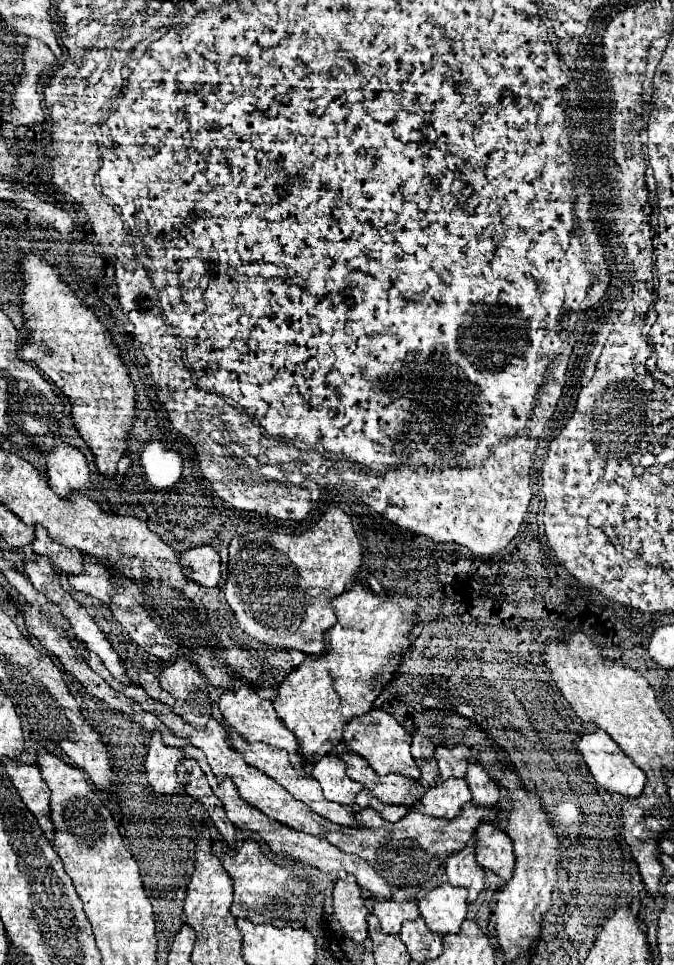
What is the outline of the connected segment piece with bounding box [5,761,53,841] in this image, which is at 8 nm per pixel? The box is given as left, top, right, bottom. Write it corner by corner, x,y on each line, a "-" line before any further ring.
5,761
5,769
9,779
13,781
17,793
21,795
23,803
27,809
35,815
39,821
45,837
53,841
53,823
49,817
49,787
41,779
41,773
35,765
25,765
25,763
15,763
15,761

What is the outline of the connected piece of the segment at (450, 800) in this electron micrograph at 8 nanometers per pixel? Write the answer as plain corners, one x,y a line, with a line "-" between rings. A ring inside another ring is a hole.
451,777
451,781
441,781
435,787
427,789
417,805
417,811
421,811
423,815
455,819
459,817
463,805
467,805
469,801
471,791
467,787
467,781

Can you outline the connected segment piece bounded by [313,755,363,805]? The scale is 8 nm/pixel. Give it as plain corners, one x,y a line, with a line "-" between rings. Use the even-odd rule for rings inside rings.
325,755
321,761
315,763
313,777
319,781
323,795
329,801
341,803
341,805
353,805
359,791
363,791
363,785
351,781
345,775
345,765
337,757

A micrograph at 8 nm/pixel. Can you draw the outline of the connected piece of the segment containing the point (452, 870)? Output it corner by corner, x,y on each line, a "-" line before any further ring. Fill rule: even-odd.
467,845
465,849
461,849
455,855
451,855
447,859
447,863
445,863
445,871
447,871
447,879
449,879
451,885
465,887
469,891
467,903
473,903
477,899
477,895
485,887
485,883
483,883
485,881
485,873
477,865
475,851
473,851
471,845

